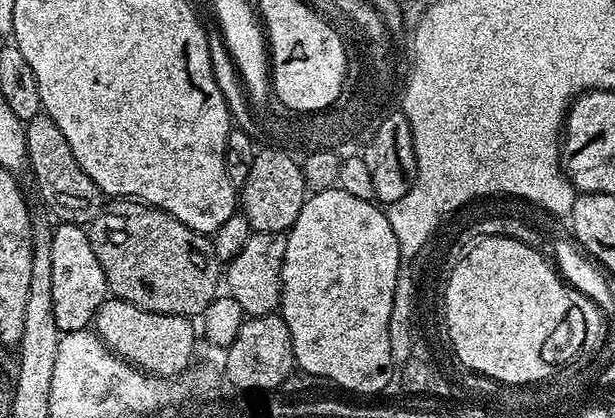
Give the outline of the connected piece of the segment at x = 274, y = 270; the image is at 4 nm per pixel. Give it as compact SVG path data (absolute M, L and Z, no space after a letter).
M250 231L247 243L235 258L228 261L223 272L223 284L228 295L239 302L246 317L272 316L281 302L283 258L287 254L287 235L283 232Z

